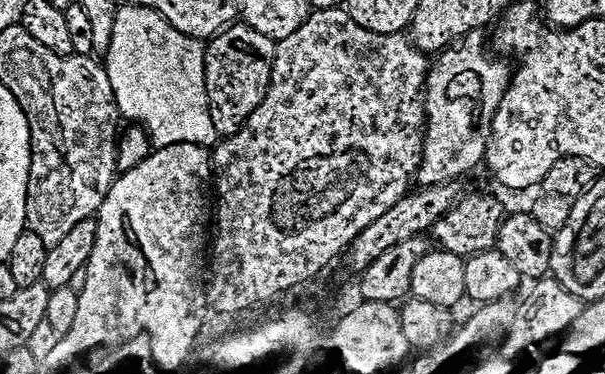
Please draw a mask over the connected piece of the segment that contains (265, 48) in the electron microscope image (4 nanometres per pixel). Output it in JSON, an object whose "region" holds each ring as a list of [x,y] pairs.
{"region":[[[242,22],[232,23],[206,41],[203,49],[203,77],[207,91],[207,109],[220,137],[232,136],[265,98],[271,81],[275,45],[276,41]]]}

